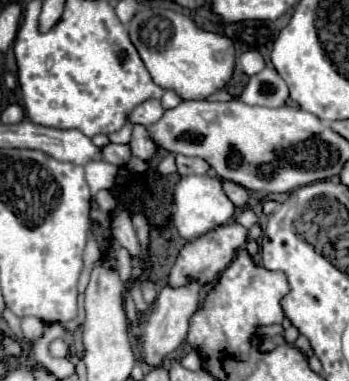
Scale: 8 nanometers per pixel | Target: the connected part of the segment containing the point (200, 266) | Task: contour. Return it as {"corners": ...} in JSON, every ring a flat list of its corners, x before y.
{"corners":[[223,224,223,226,217,226,211,232,195,238,189,246,185,246,179,252,175,264,173,264,171,272,169,272,169,286,181,286,181,284,185,284,187,276,197,276,201,284,217,280,217,276,221,274,221,270,225,270,229,266,229,262,233,260,235,252,241,246,245,246,245,242,247,242,247,230,243,226,239,226,239,224]]}

